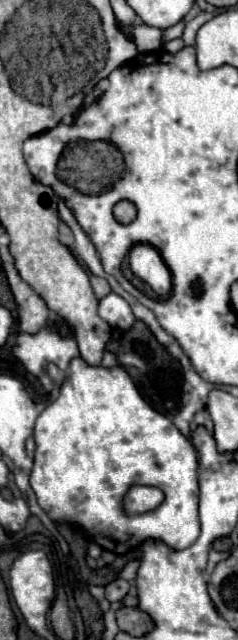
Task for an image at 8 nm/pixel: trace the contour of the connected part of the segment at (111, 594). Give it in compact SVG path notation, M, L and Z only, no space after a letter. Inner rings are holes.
M117 578L105 586L105 598L109 602L121 602L129 592L129 582L123 578Z

